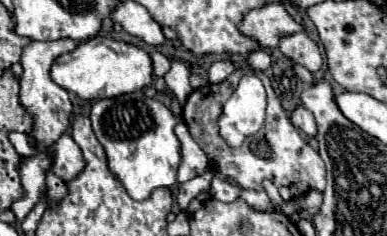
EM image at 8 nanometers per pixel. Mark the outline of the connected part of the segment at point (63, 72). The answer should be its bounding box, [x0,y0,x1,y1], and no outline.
[49,35,153,101]

